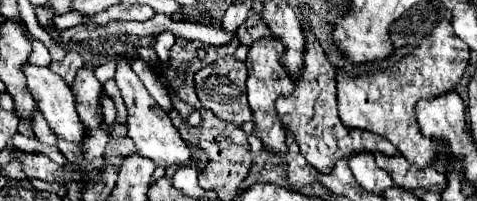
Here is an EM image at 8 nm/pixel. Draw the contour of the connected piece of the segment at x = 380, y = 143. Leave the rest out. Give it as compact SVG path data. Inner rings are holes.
M305 32L305 36L307 36L307 52L305 52L303 74L297 80L297 86L291 96L277 100L279 122L287 132L293 134L305 160L321 174L329 174L337 164L337 160L349 158L359 152L373 152L373 154L381 152L385 156L399 154L389 140L371 132L349 130L341 124L337 114L337 98L335 98L335 70L329 64L329 58L315 40L315 36L311 32Z

